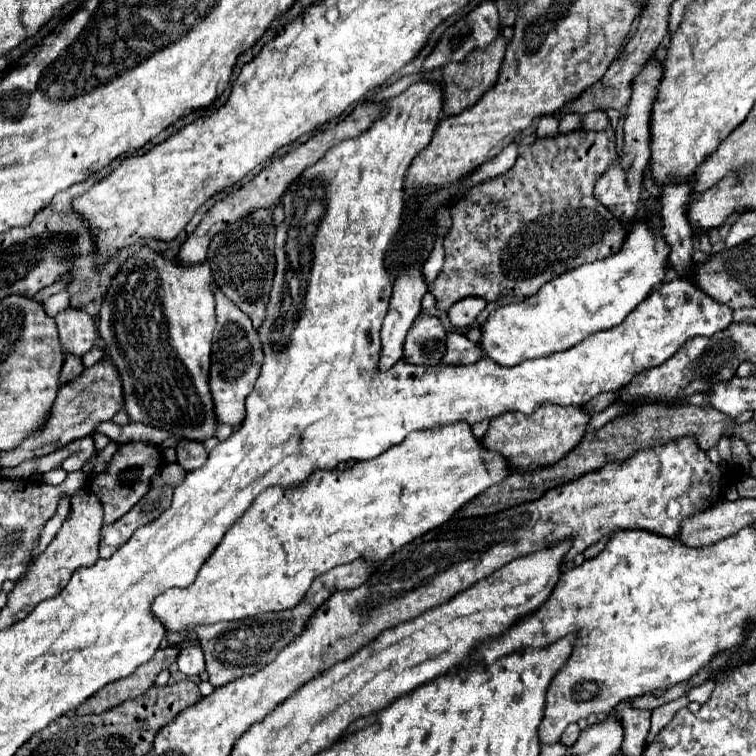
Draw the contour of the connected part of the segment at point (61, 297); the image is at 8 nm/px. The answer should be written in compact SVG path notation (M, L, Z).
M61 291L57 295L51 295L47 301L43 301L43 307L45 307L47 315L55 317L59 311L63 311L69 305L69 299L71 299L69 291Z

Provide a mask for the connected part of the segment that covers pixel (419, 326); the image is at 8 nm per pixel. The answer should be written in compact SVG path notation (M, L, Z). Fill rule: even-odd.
M419 313L405 339L403 357L415 365L441 363L441 351L445 351L445 329L433 315Z

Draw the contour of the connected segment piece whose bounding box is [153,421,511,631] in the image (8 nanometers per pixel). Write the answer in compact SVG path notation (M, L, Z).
M457 421L451 425L443 425L443 427L433 427L433 429L425 429L425 431L413 431L413 435L409 435L409 439L405 439L405 443L399 443L397 447L391 447L389 451L377 455L377 459L369 459L369 461L355 461L351 467L339 471L313 471L311 477L301 483L299 487L269 487L269 491L263 491L257 499L257 503L253 503L253 511L249 511L249 515L243 515L235 525L233 531L229 531L229 535L225 535L225 539L221 541L221 547L217 547L217 551L209 557L209 563L205 563L205 567L201 569L201 575L197 575L197 581L193 583L193 587L187 589L169 589L163 595L159 595L153 603L153 613L165 623L167 631L181 631L193 625L209 625L209 623L219 623L219 621L237 621L237 619L245 619L251 615L259 615L259 613L269 613L269 611L285 611L293 605L297 605L297 601L303 599L305 591L309 589L311 581L317 575L327 573L329 569L333 569L335 565L345 565L351 563L353 559L357 559L359 555L363 555L369 561L385 561L389 555L393 555L395 551L399 551L403 545L411 543L415 537L421 537L423 533L439 527L441 523L445 523L449 517L453 517L453 513L457 513L465 503L469 503L469 499L477 497L481 491L485 491L487 487L499 485L503 483L511 473L509 461L497 453L497 451L487 451L481 443L481 439L477 439L471 431L471 425L465 421Z

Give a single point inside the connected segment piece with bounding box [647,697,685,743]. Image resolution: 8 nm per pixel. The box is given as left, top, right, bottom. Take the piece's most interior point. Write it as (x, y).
(662, 714)

